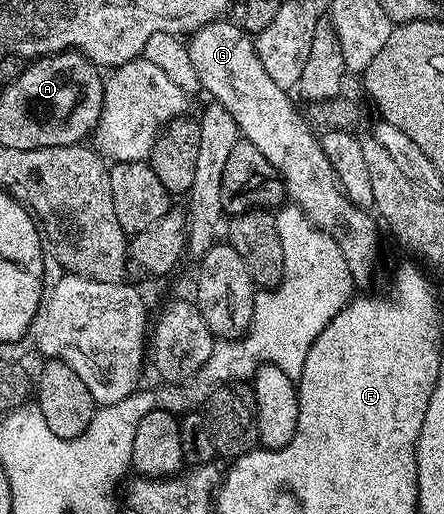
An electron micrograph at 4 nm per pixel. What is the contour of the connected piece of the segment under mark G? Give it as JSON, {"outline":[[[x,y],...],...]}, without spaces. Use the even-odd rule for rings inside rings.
{"outline":[[[230,19],[210,21],[194,30],[188,37],[192,64],[199,76],[203,90],[211,93],[213,100],[222,105],[238,124],[239,134],[250,141],[276,167],[286,184],[286,196],[306,212],[308,219],[320,231],[324,231],[340,247],[348,263],[348,271],[355,282],[362,280],[374,269],[374,244],[378,241],[375,218],[367,210],[357,209],[338,184],[332,163],[322,150],[322,142],[307,118],[298,114],[290,102],[291,94],[272,83],[264,63],[260,63],[254,49],[255,38]]]}

